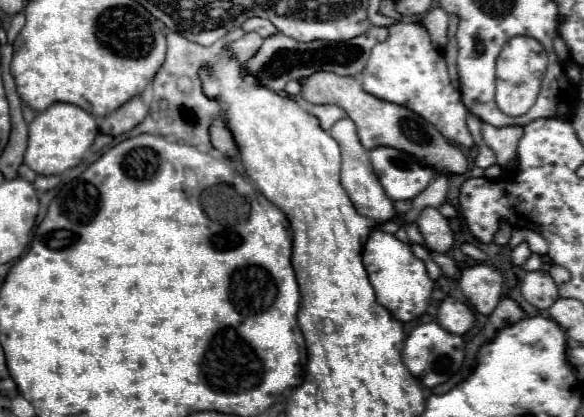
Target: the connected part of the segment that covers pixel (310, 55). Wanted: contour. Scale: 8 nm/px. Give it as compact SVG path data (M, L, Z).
M371 27L361 37L355 37L353 41L345 41L345 43L331 43L331 41L299 43L293 41L291 37L285 37L283 33L277 33L265 39L259 53L247 63L245 73L257 75L259 81L263 85L269 85L269 89L273 91L283 91L289 79L307 79L317 71L331 71L337 75L357 75L365 67L365 61L369 59L373 45L385 41L385 37L387 37L387 27Z

